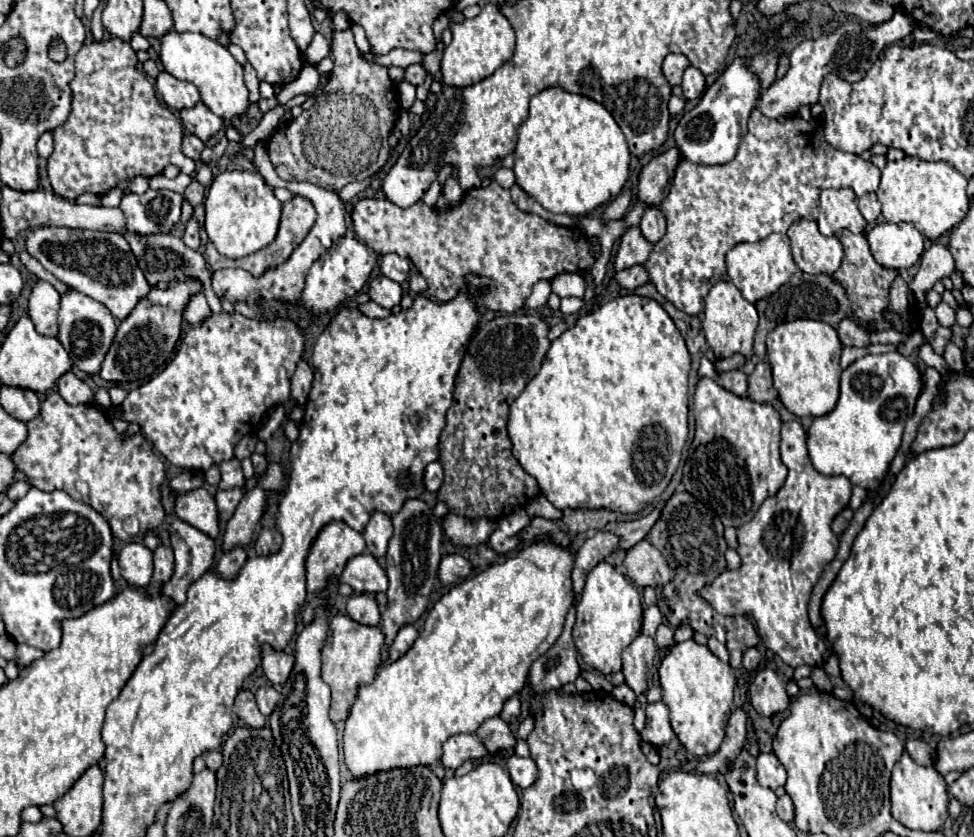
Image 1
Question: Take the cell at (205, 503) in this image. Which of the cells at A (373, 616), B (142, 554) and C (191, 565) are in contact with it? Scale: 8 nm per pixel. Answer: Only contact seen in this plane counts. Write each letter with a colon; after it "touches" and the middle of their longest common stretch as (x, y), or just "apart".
A: apart
B: apart
C: touches (195, 527)

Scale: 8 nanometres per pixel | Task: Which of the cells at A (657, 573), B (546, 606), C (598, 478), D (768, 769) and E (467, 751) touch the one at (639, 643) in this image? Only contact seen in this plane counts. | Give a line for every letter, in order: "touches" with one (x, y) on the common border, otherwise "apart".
A: apart
B: apart
C: apart
D: apart
E: apart

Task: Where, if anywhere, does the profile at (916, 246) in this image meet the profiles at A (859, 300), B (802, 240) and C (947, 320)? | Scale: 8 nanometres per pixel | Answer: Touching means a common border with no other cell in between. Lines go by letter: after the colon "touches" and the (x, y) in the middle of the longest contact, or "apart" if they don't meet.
A: touches (873, 255)
B: apart
C: apart

